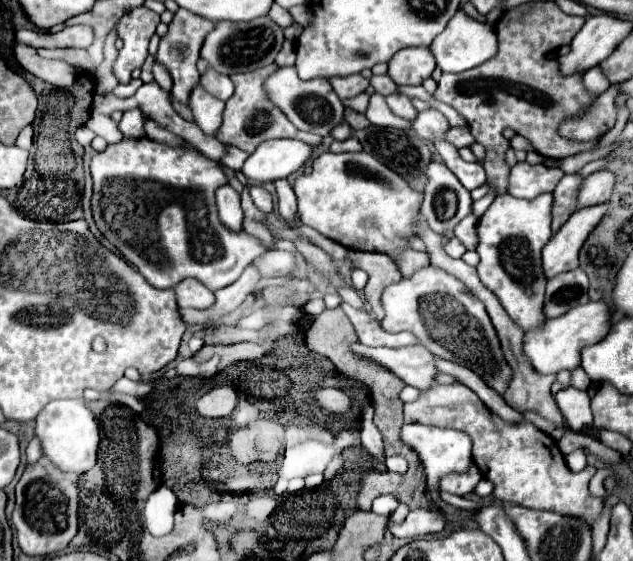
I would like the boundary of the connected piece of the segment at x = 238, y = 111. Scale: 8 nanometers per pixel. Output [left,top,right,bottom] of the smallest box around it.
[217,64,321,155]

